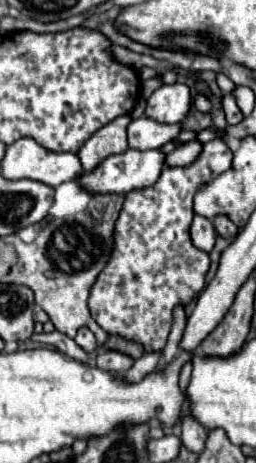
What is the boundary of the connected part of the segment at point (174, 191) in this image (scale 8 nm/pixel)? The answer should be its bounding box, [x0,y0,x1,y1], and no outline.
[90,140,232,352]

